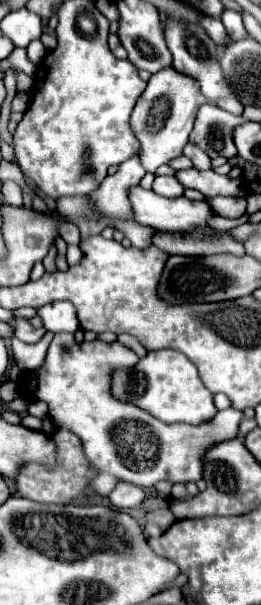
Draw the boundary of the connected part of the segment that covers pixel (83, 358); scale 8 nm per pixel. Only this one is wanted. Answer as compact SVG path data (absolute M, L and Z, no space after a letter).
M68 332L54 334L54 340L48 348L46 360L42 368L30 372L26 383L21 384L23 390L30 390L36 400L44 400L50 408L50 420L56 428L66 428L80 436L84 456L90 462L90 466L96 470L96 476L90 480L90 488L98 496L108 496L118 482L128 482L140 488L152 488L160 480L168 480L172 484L186 484L186 482L198 482L202 478L202 454L210 444L236 438L238 424L242 420L242 412L234 408L226 408L216 412L216 416L210 422L204 422L200 426L190 426L190 424L164 424L158 418L150 416L146 410L126 404L118 400L110 388L112 388L112 374L116 370L126 370L132 368L138 362L138 356L122 346L120 342L82 342L76 344L74 336Z

